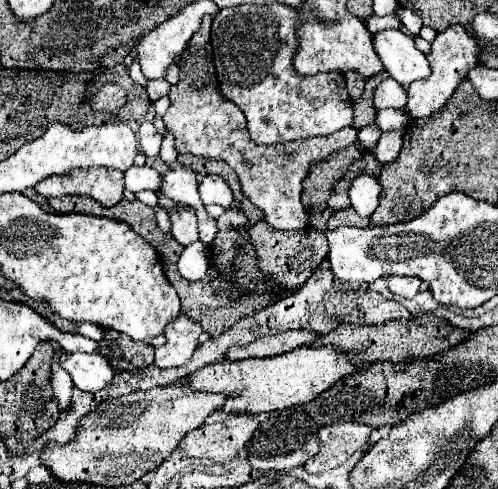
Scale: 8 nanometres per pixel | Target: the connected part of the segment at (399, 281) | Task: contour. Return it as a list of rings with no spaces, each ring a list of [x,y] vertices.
[[[388,277],[390,293],[404,297],[404,299],[412,299],[418,293],[420,285],[422,285],[422,281],[416,277]]]

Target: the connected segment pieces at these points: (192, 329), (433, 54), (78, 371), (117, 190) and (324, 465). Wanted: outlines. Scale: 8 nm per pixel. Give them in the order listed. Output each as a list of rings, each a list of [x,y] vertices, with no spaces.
[[[180,319],[180,321],[168,325],[166,333],[164,333],[168,343],[164,347],[156,349],[154,365],[160,369],[184,365],[192,357],[196,345],[198,345],[200,333],[202,333],[202,327],[188,319]]]
[[[456,23],[448,29],[444,29],[444,33],[440,31],[436,35],[436,39],[432,41],[430,53],[426,53],[426,59],[432,69],[430,77],[418,79],[418,81],[410,83],[410,87],[408,87],[408,109],[410,109],[412,117],[428,117],[434,111],[440,111],[446,105],[446,101],[452,97],[452,93],[456,91],[458,83],[462,79],[466,79],[466,75],[472,67],[478,65],[478,57],[480,57],[478,39],[474,35],[470,35],[464,25]]]
[[[70,353],[62,367],[72,375],[74,385],[82,391],[100,391],[112,385],[116,371],[100,353]]]
[[[104,167],[76,169],[64,175],[46,177],[42,183],[36,185],[36,193],[44,195],[46,199],[62,195],[88,195],[104,207],[116,205],[122,199],[122,191],[124,191],[122,173]]]
[[[333,423],[323,426],[318,433],[320,451],[310,459],[304,469],[310,473],[322,473],[336,467],[336,461],[346,461],[350,455],[360,451],[368,441],[374,429],[364,423]]]

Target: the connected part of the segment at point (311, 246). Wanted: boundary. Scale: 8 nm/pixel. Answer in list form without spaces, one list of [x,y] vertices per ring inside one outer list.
[[[260,221],[250,229],[248,235],[258,251],[262,271],[268,273],[272,279],[276,279],[276,283],[288,285],[290,291],[302,287],[328,253],[326,235],[314,227],[304,227],[300,231],[276,231],[266,221]]]

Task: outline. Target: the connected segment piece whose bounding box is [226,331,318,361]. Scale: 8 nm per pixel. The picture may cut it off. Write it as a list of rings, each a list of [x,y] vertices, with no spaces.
[[[284,331],[278,335],[268,335],[268,337],[258,337],[254,343],[244,345],[244,347],[232,347],[226,355],[230,361],[240,361],[240,359],[250,359],[250,357],[274,357],[288,353],[292,349],[298,349],[302,345],[314,343],[318,339],[316,333],[310,331]]]

